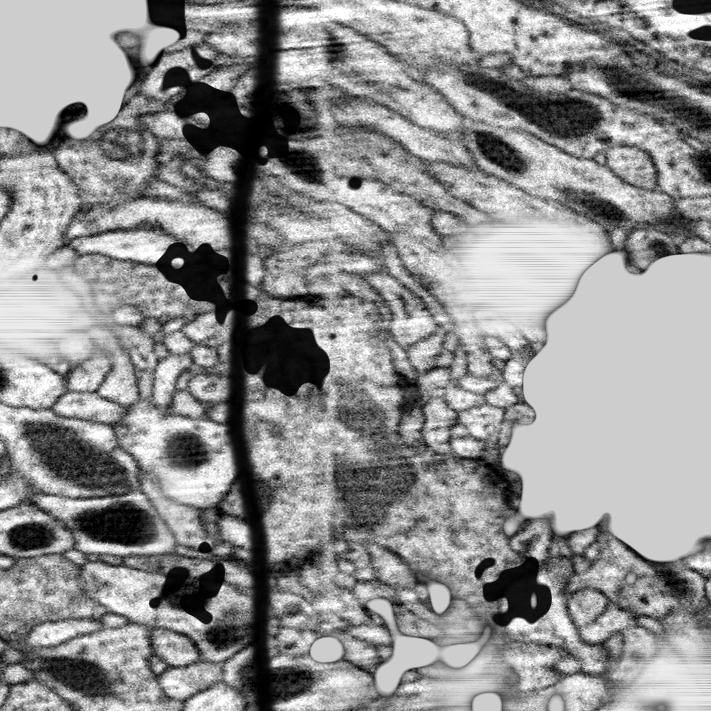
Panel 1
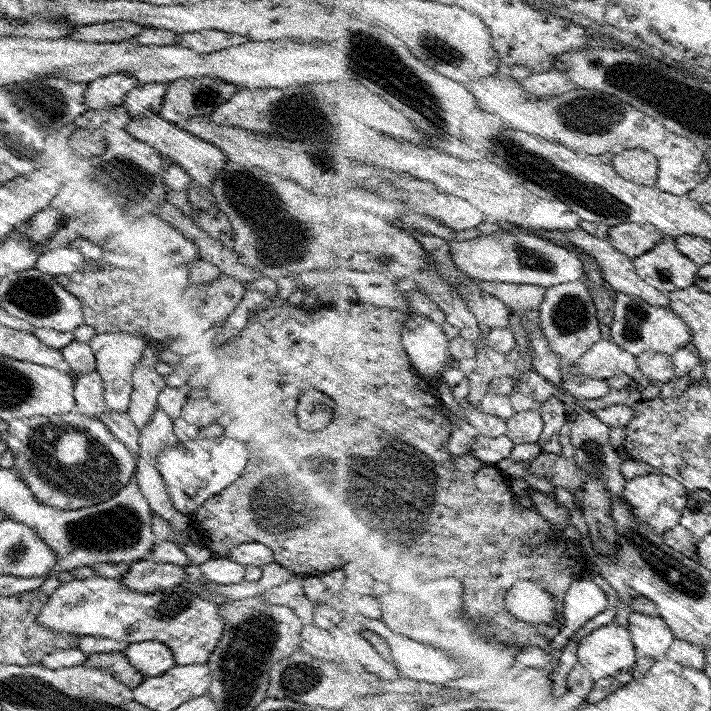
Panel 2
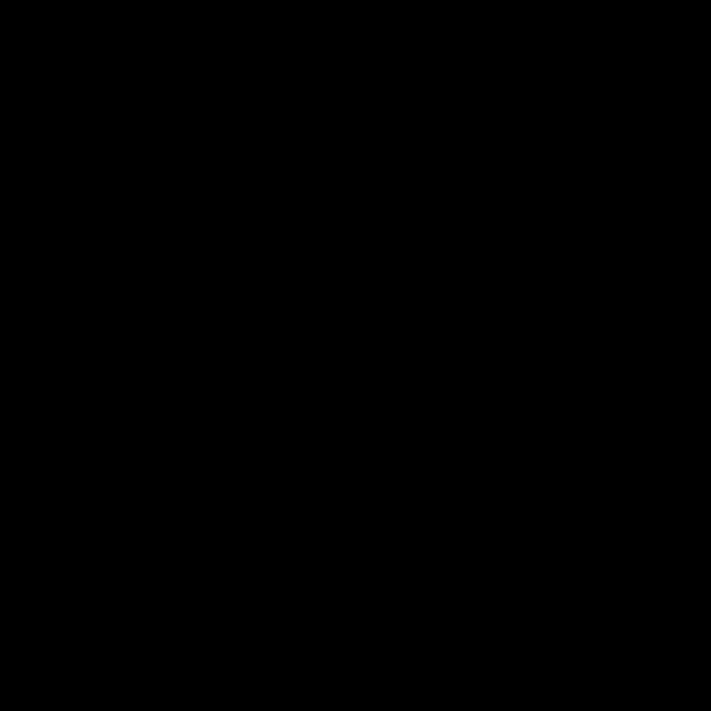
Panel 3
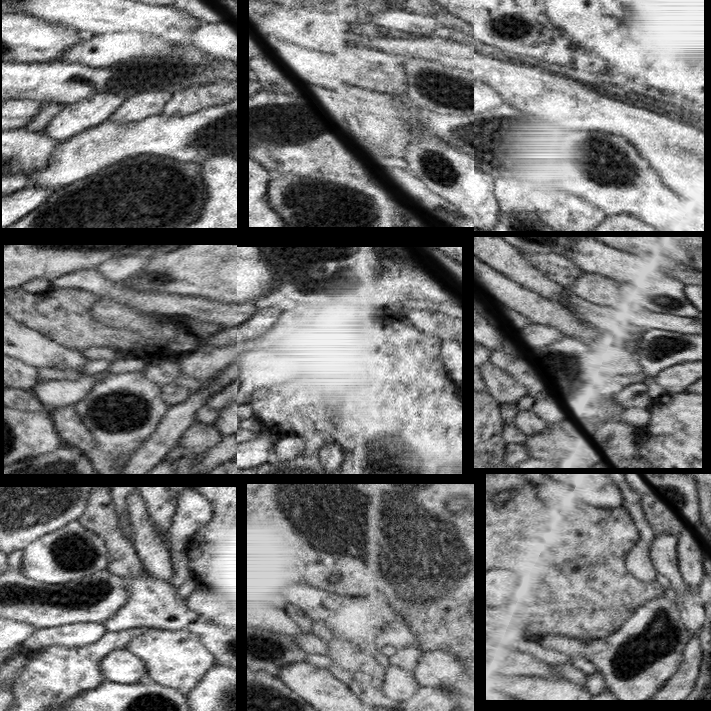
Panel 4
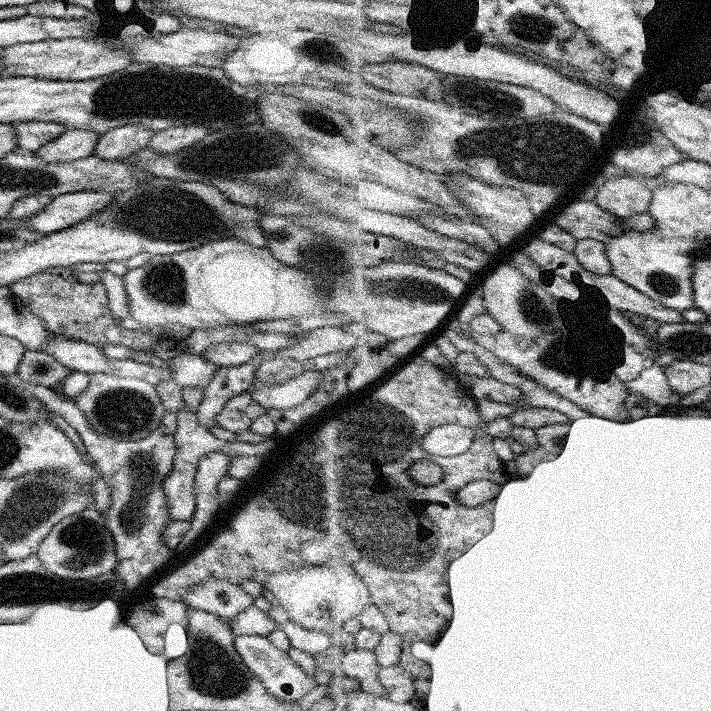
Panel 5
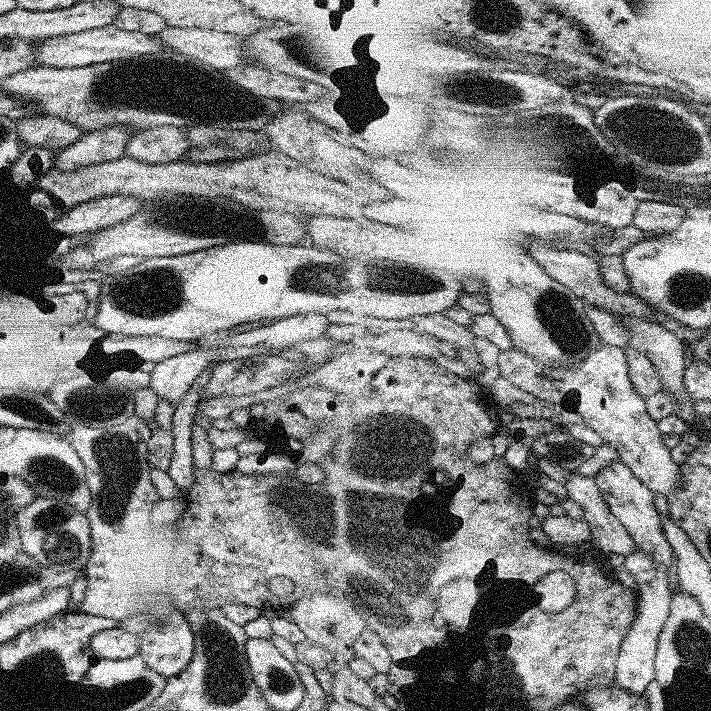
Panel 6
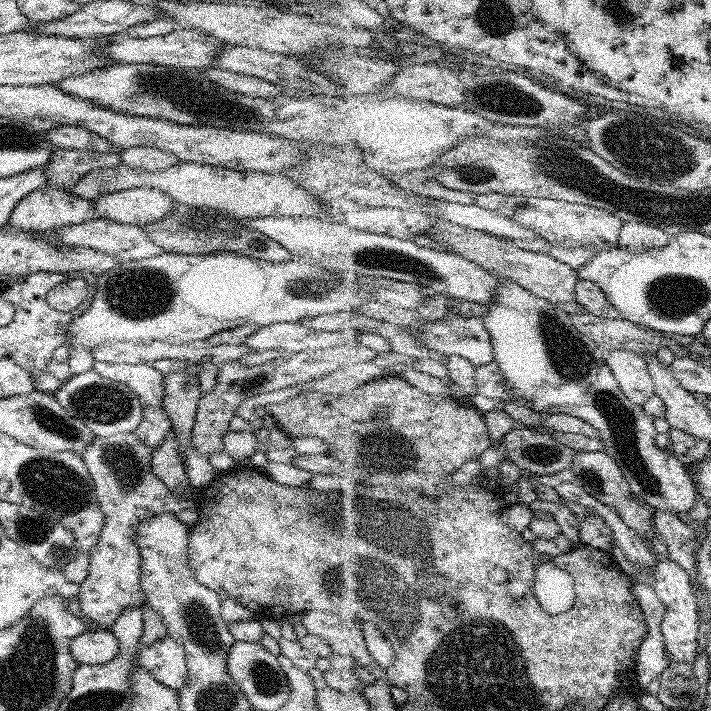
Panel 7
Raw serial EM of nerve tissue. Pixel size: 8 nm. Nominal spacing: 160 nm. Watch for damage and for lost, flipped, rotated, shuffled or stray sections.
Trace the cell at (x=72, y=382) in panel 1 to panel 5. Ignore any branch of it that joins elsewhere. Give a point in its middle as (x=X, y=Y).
(x=144, y=565)

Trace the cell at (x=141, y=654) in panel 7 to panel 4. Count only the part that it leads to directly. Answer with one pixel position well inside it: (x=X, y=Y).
(x=176, y=661)

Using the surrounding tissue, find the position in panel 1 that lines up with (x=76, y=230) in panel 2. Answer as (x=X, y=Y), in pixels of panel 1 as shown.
(x=89, y=225)

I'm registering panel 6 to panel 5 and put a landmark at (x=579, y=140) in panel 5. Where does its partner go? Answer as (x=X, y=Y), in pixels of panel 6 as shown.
(x=565, y=117)

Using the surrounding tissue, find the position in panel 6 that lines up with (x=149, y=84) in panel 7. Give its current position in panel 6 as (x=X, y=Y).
(x=142, y=81)

